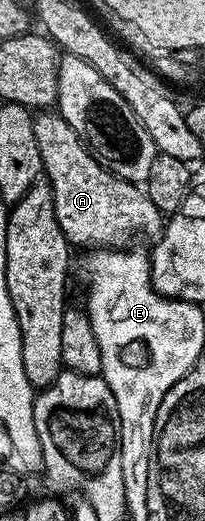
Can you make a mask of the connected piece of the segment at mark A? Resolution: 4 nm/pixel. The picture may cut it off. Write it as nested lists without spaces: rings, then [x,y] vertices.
[[[56,110],[34,114],[33,125],[41,169],[51,185],[55,217],[70,245],[84,249],[125,249],[140,235],[153,241],[162,234],[163,216],[148,193],[107,170]]]

